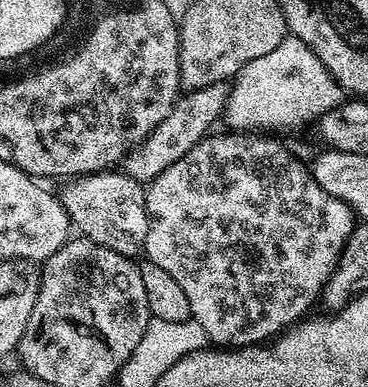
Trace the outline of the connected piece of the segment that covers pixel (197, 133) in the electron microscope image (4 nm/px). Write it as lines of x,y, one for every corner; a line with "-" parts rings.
217,81
203,89
183,92
164,120
122,158
121,168
129,177
135,177
140,182
155,181
160,171
172,167
176,159
184,159
184,155
188,155
188,151
192,151
192,147
196,147
196,143
200,143
215,128
214,120
217,117
219,120
225,114
226,101
229,98
230,91
225,81

